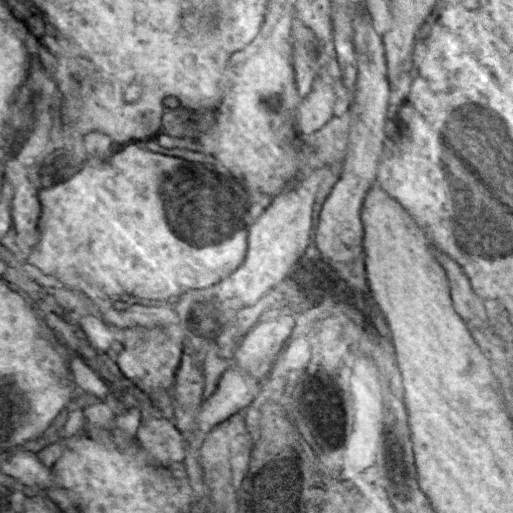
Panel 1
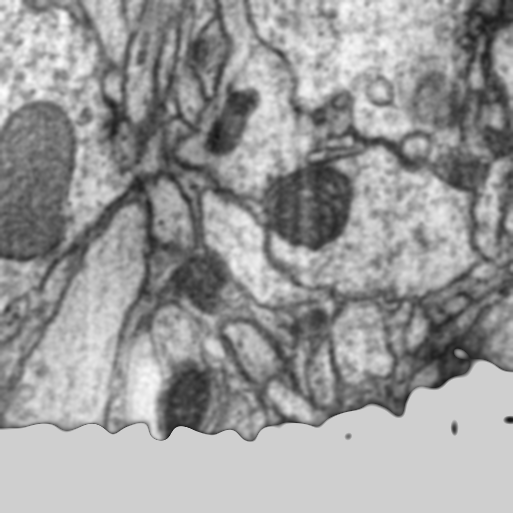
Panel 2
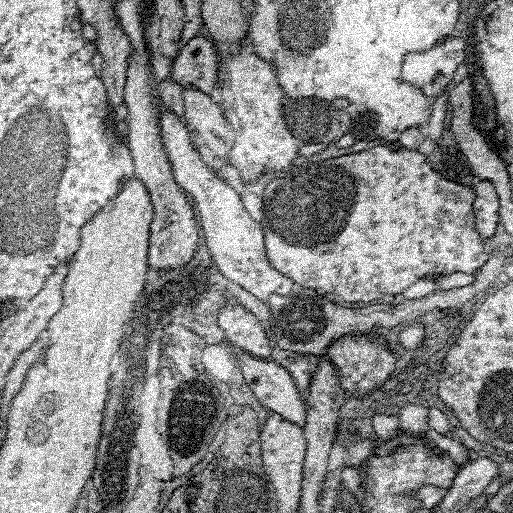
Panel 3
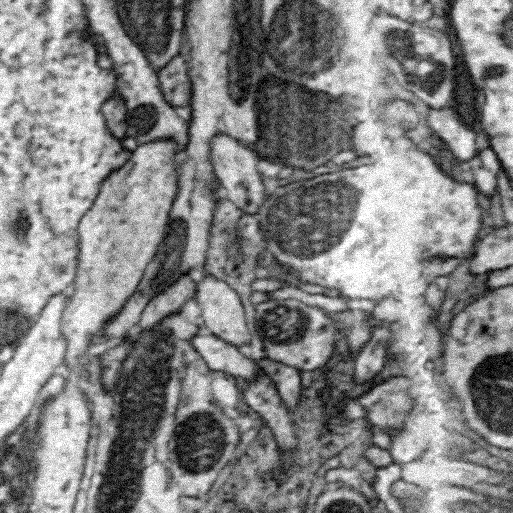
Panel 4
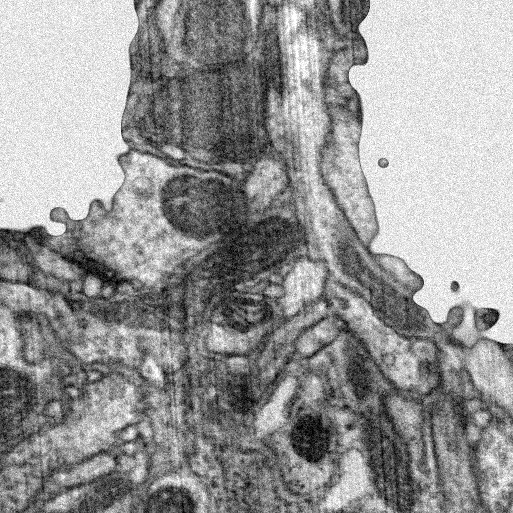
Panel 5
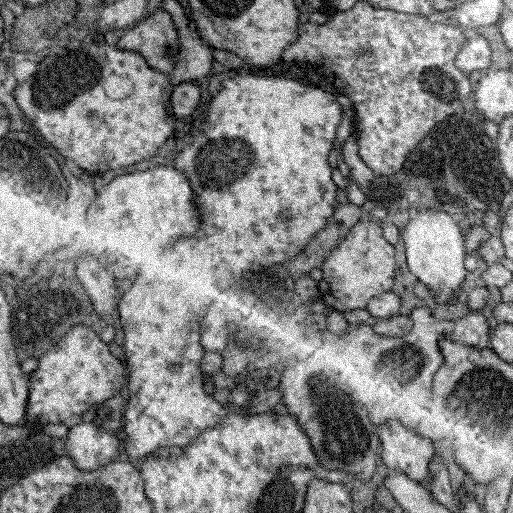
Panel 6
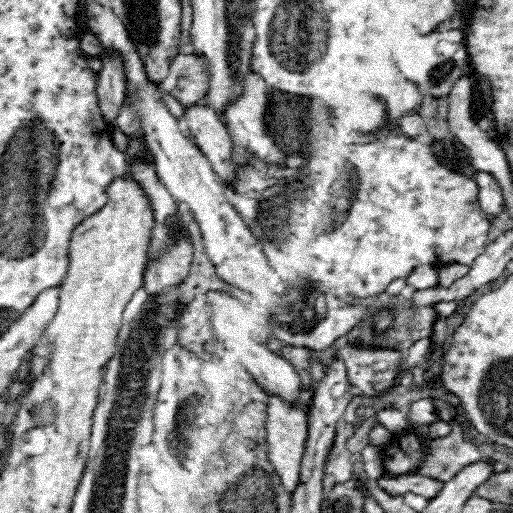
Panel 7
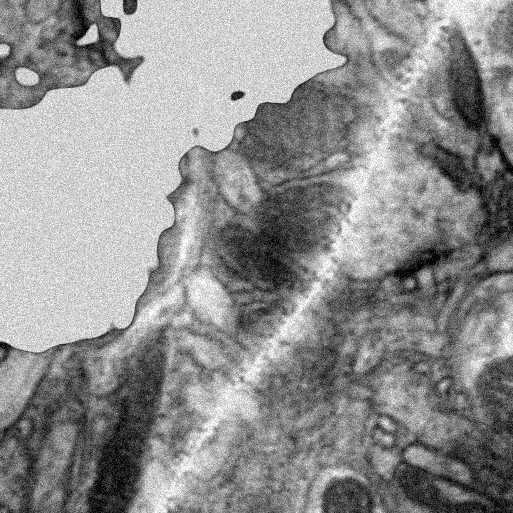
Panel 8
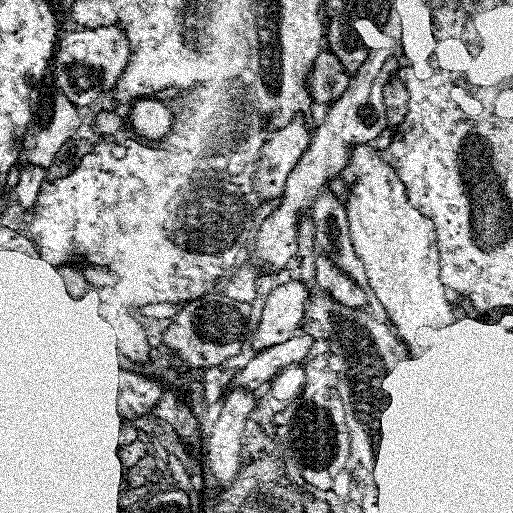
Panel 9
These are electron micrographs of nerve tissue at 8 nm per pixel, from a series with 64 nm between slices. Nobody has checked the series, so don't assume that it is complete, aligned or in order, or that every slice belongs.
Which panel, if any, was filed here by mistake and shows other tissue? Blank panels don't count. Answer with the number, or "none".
6

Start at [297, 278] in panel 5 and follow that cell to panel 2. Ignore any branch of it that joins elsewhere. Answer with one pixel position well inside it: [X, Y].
[257, 358]

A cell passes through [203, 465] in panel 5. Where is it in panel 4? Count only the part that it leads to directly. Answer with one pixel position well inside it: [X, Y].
[351, 476]

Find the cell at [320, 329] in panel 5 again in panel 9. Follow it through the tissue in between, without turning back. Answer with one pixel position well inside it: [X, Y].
[264, 366]

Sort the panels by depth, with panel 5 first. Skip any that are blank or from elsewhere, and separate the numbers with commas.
5, 8, 4, 9, 7, 3, 1, 2

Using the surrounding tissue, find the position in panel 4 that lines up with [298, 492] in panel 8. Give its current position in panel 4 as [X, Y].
[294, 511]

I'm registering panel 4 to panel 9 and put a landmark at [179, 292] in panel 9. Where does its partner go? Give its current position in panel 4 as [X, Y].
[332, 295]

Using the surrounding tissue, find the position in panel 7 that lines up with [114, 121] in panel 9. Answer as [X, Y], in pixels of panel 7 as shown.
[405, 119]

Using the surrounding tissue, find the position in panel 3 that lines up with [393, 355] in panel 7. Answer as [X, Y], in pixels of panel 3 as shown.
[389, 363]

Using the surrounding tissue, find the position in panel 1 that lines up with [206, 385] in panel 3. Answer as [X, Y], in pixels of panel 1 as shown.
[306, 385]

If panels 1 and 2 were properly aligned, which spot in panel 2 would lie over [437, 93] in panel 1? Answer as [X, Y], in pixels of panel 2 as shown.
[75, 93]

